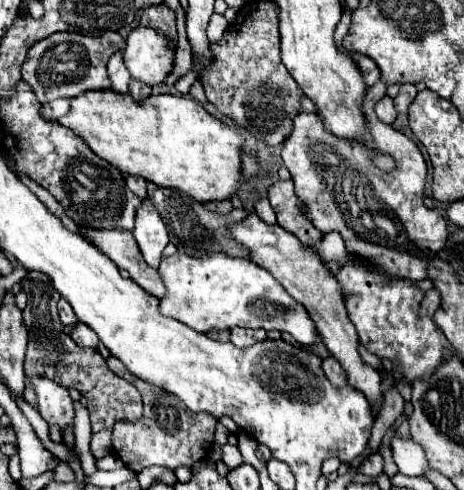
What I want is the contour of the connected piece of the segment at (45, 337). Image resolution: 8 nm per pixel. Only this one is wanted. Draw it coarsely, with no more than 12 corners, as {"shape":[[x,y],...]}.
{"shape":[[30,271],[26,377],[80,391],[92,435],[138,421],[138,389],[64,333],[60,293]]}

